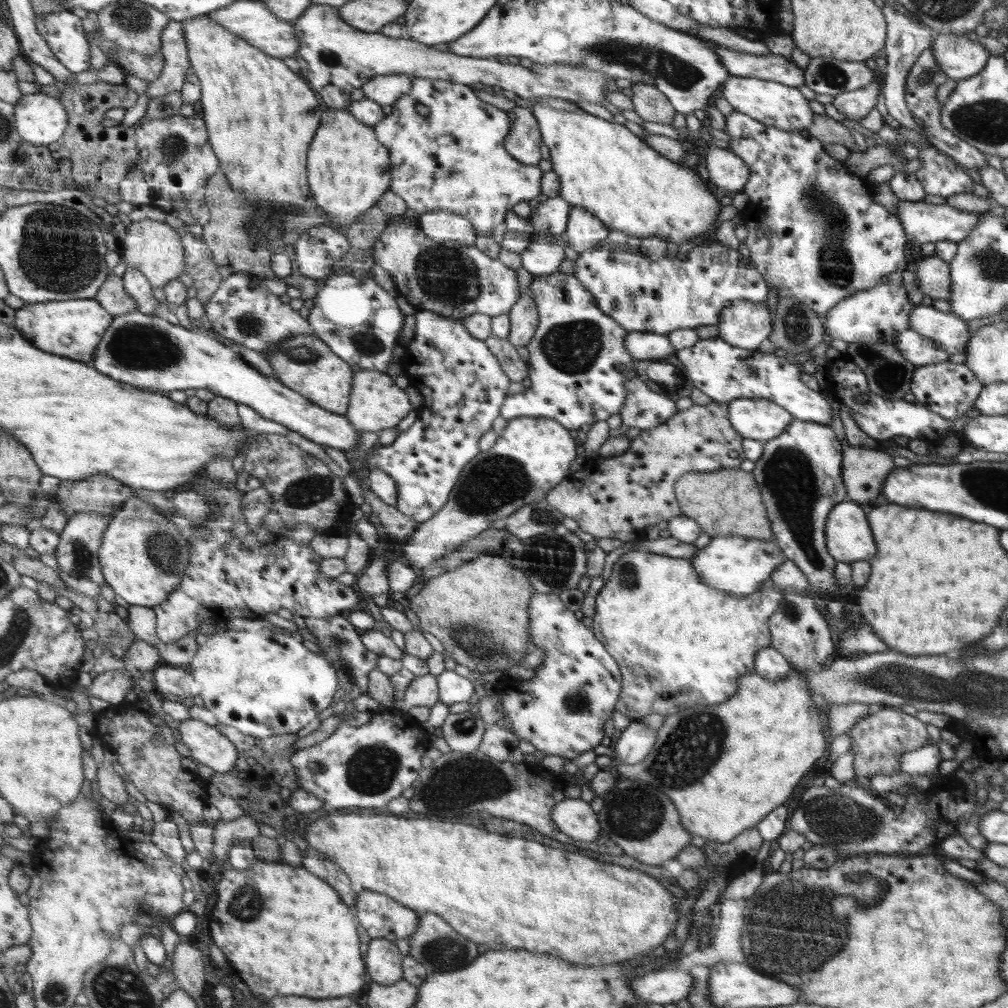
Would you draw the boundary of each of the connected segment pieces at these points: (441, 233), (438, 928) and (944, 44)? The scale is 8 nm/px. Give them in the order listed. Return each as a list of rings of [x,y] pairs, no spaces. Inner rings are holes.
[[[438,211],[417,218],[426,236],[434,242],[458,242],[464,246],[475,244],[478,234],[464,216]]]
[[[420,913],[422,917],[422,930],[414,932],[414,938],[409,938],[410,951],[409,955],[420,962],[428,974],[436,974],[436,972],[452,972],[462,970],[462,966],[470,966],[472,960],[476,960],[478,950],[476,950],[476,942],[464,938],[462,934],[458,934],[452,926],[443,919],[441,915],[434,913]]]
[[[937,33],[932,42],[932,53],[946,76],[955,81],[977,76],[990,58],[990,52],[978,44],[978,40],[972,42],[960,34]]]

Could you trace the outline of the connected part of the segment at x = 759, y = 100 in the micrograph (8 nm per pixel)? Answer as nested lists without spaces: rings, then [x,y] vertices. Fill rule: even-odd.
[[[731,75],[729,81],[724,82],[722,97],[730,102],[733,110],[758,119],[760,123],[766,123],[766,126],[786,132],[808,131],[814,123],[814,112],[808,106],[808,100],[796,90],[796,87],[786,86],[780,82]]]

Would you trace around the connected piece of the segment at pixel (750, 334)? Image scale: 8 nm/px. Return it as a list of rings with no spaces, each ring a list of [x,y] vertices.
[[[748,299],[725,306],[718,320],[718,336],[744,349],[758,349],[773,332],[773,315],[767,301]]]

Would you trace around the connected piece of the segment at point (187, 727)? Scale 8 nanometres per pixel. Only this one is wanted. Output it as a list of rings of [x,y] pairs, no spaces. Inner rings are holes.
[[[199,719],[184,720],[180,724],[183,742],[190,748],[192,757],[210,767],[215,773],[233,772],[240,760],[240,751],[218,727]]]

